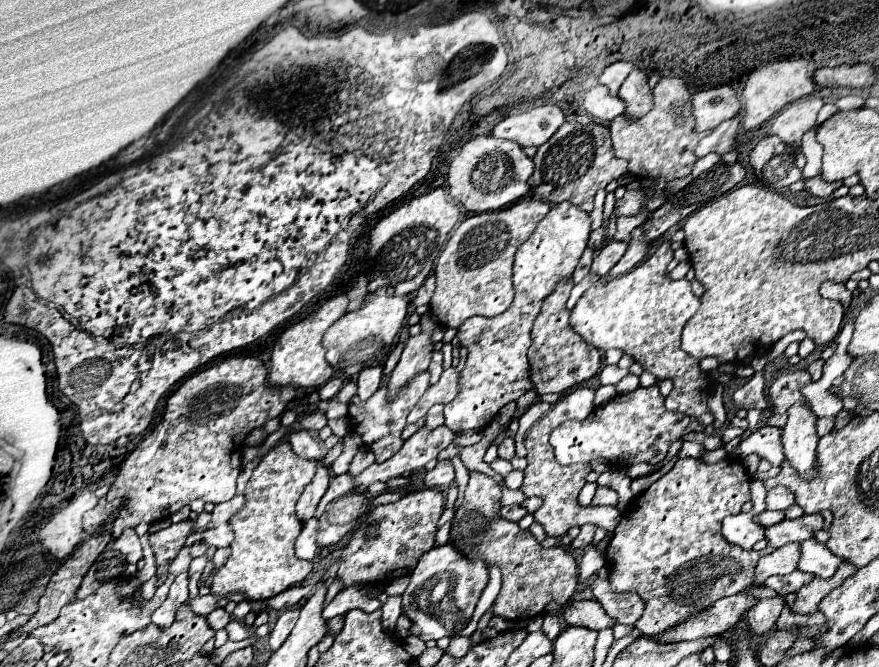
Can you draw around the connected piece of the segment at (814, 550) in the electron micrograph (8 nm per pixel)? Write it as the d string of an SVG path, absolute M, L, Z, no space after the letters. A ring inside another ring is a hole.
M805 540L801 544L801 562L799 562L799 570L803 572L811 572L817 578L831 578L835 574L835 570L845 562L845 558L835 556L833 552L829 552L823 544L811 540Z

